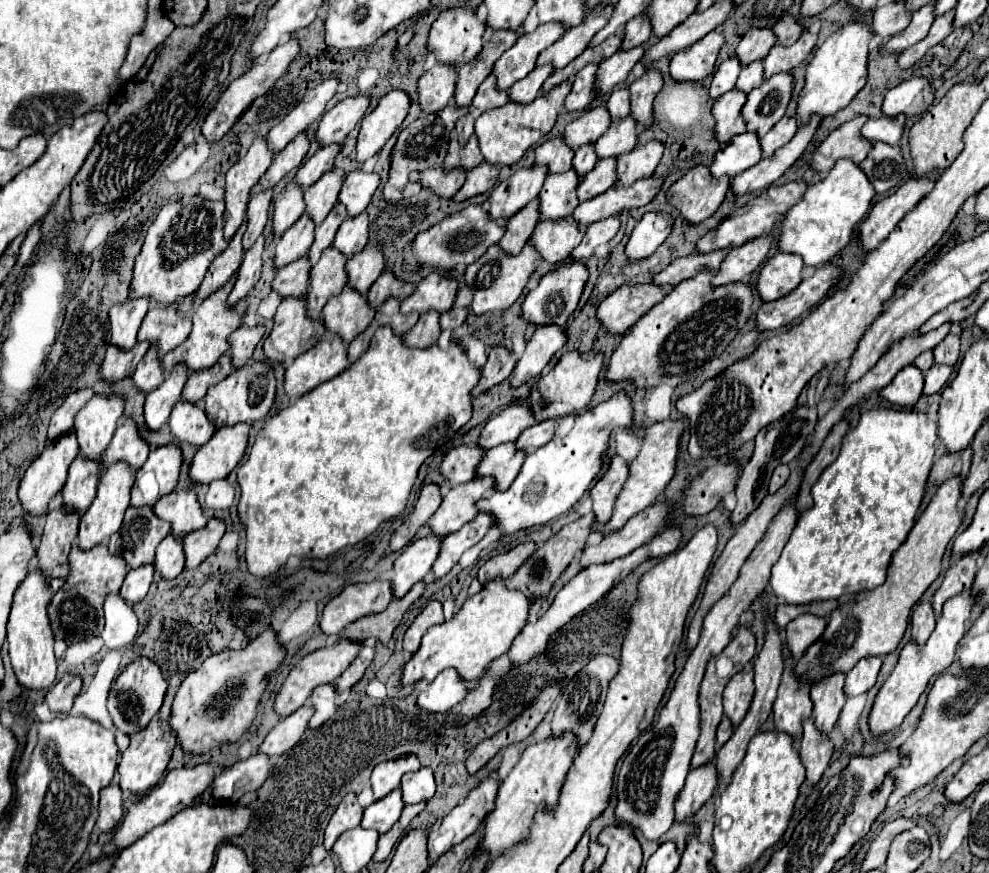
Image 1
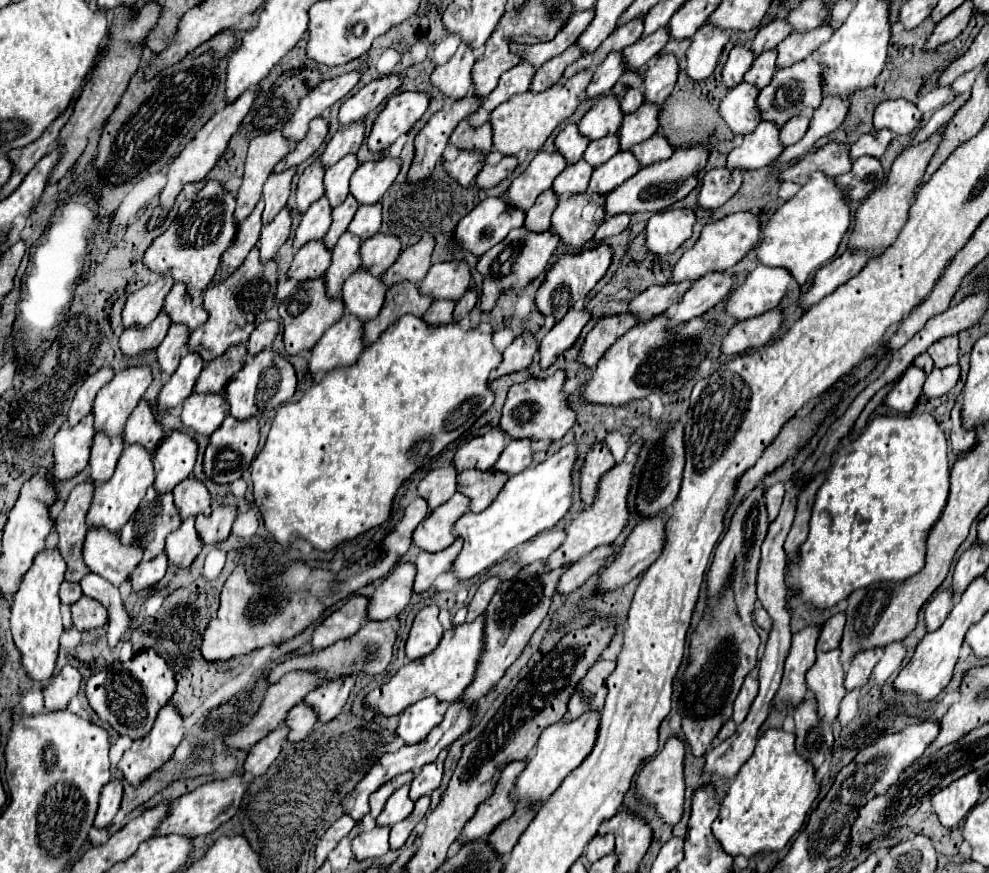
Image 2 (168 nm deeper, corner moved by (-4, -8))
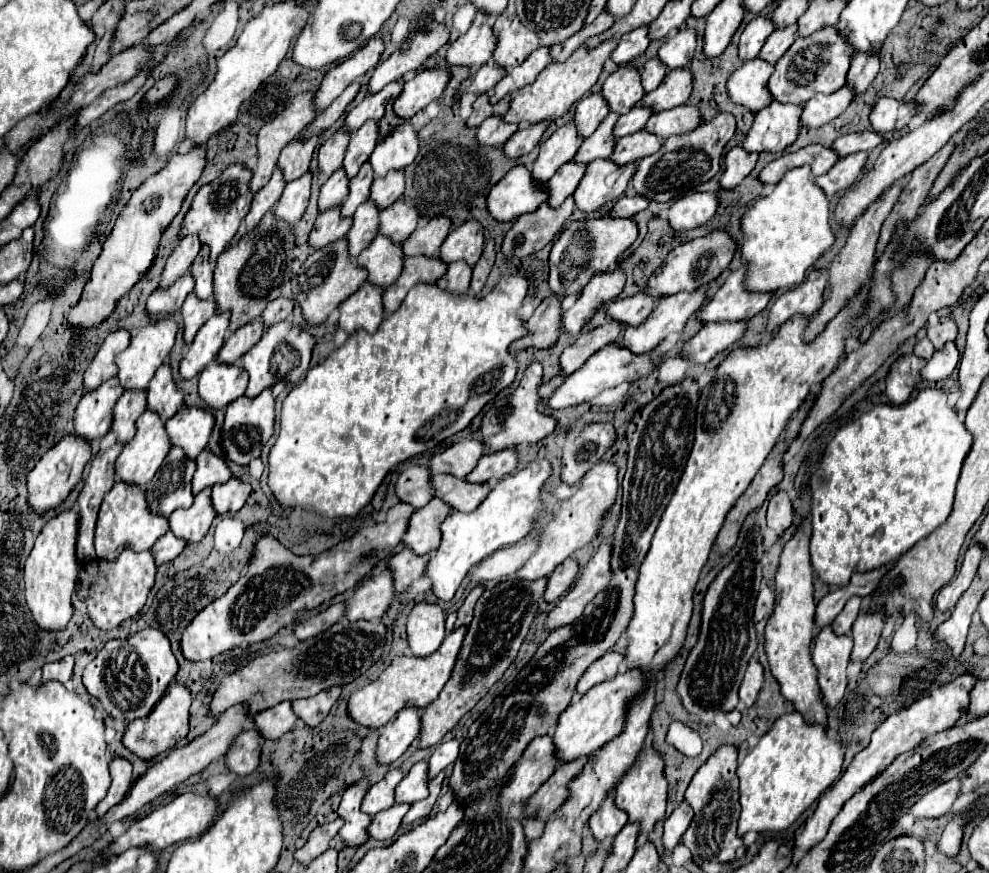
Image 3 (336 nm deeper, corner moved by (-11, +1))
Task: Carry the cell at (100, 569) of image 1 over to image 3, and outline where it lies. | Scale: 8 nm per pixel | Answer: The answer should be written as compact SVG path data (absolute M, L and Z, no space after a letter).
M114 483L114 487L106 493L100 505L96 535L94 535L96 555L104 559L116 559L120 551L126 547L134 551L150 549L158 541L158 537L162 537L162 533L166 533L168 529L170 529L168 519L150 513L150 509L146 507L144 487L130 487L130 483Z

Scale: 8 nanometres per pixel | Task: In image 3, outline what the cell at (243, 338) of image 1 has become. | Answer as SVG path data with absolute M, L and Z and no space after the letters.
M278 297L278 299L274 299L274 301L270 301L266 305L266 311L262 313L262 321L266 325L274 325L274 323L286 321L292 315L292 309L294 309L294 299Z

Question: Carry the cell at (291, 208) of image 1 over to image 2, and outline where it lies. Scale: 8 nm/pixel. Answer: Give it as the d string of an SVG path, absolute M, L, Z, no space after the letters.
M315 160L301 176L297 182L295 190L295 200L297 200L297 212L303 214L315 200L323 196L323 168Z

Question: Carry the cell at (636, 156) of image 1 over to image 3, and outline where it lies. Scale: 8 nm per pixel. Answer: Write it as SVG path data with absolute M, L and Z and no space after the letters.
M678 105L654 113L646 123L646 131L656 133L660 139L666 139L670 135L688 133L696 129L700 123L702 123L702 115L696 105Z

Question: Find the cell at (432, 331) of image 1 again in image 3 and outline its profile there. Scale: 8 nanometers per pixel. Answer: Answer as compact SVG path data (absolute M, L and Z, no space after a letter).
M458 261L448 265L448 271L442 275L442 279L436 281L436 285L452 293L466 293L470 285L470 277L472 277L472 269L466 263Z

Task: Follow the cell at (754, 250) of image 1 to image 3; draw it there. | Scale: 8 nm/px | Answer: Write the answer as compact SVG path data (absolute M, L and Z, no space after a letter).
M696 289L692 293L676 293L660 299L654 313L638 327L626 327L616 341L620 347L630 349L636 355L650 353L668 333L678 333L686 325L688 317L694 315L706 301L706 289Z

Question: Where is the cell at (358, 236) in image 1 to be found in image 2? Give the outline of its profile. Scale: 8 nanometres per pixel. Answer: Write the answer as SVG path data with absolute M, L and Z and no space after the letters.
M377 202L373 206L359 206L359 212L355 214L347 230L357 238L367 240L379 232L379 226L381 226L381 204Z

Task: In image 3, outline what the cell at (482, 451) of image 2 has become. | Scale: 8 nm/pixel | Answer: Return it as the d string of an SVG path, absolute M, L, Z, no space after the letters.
M462 439L448 447L442 453L436 453L428 461L428 469L432 475L448 473L454 477L466 477L484 455L484 445L480 439Z

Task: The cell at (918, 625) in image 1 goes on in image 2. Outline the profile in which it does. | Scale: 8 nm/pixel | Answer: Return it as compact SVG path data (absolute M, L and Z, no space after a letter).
M951 590L939 592L927 606L925 606L925 630L935 632L947 618L947 614L953 608L953 596Z

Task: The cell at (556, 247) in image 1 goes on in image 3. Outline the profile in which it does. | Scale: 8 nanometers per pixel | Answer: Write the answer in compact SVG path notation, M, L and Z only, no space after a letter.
M610 157L592 161L586 169L586 175L582 177L582 183L574 191L576 209L594 213L604 203L618 199L626 191L634 171L636 163L618 165Z

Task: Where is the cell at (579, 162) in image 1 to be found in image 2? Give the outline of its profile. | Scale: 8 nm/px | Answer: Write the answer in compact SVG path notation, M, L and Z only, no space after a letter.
M605 136L605 138L593 140L587 146L587 150L583 154L583 160L587 160L593 168L599 168L601 164L605 164L617 152L619 152L619 138L617 136Z

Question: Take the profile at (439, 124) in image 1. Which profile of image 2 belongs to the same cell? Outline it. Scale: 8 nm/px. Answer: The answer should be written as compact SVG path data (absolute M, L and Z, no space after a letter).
M467 94L463 100L453 102L451 108L431 116L425 128L415 136L415 158L407 172L409 184L427 180L427 176L433 172L433 168L441 160L455 126L461 120L465 120L469 114L473 114L479 108L479 104L481 104L479 98L475 98L473 94Z

